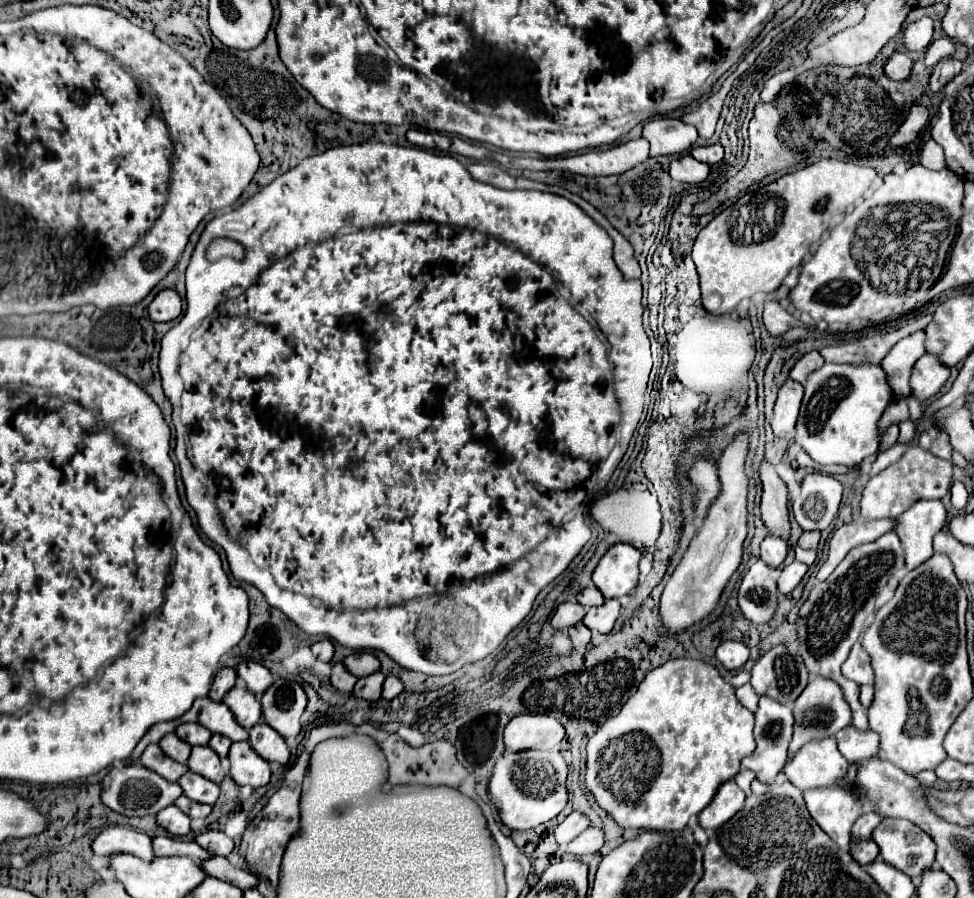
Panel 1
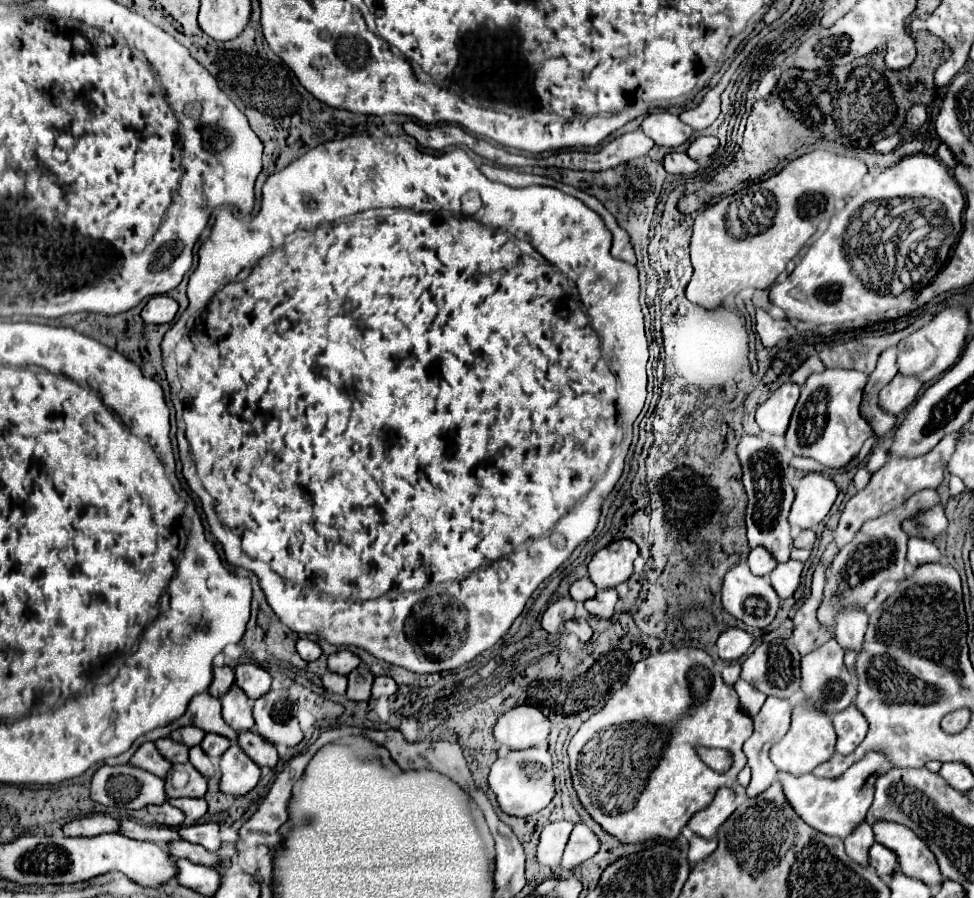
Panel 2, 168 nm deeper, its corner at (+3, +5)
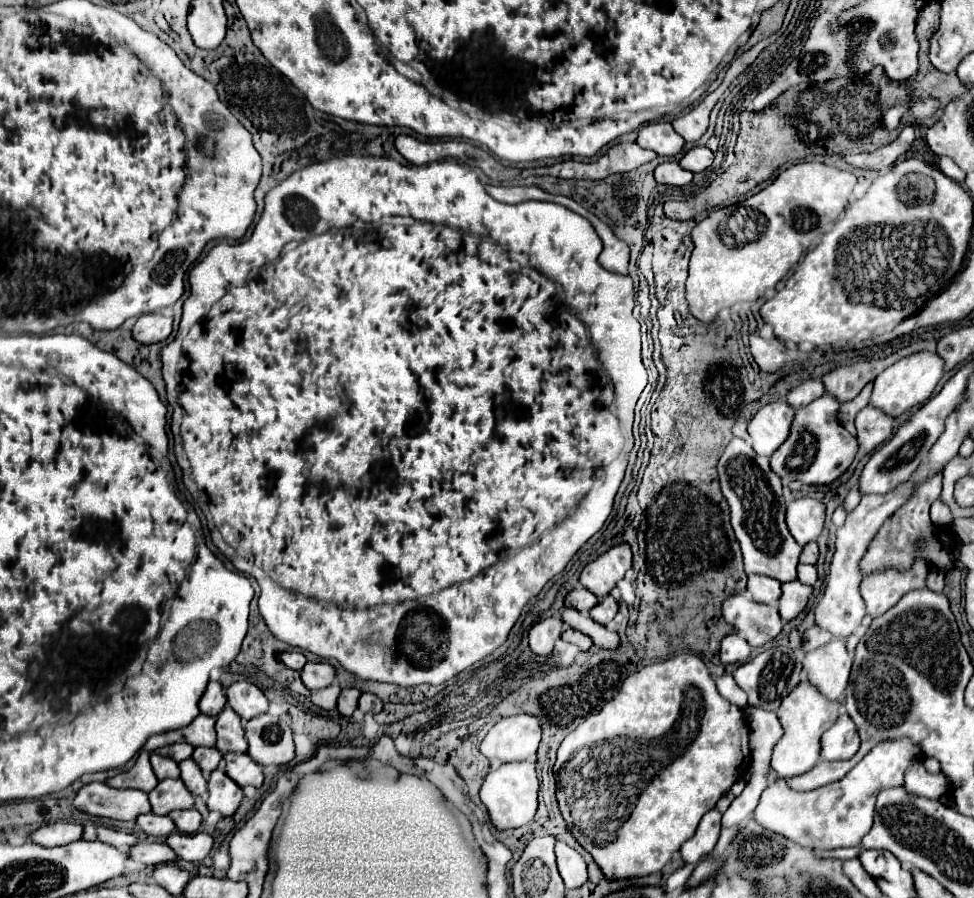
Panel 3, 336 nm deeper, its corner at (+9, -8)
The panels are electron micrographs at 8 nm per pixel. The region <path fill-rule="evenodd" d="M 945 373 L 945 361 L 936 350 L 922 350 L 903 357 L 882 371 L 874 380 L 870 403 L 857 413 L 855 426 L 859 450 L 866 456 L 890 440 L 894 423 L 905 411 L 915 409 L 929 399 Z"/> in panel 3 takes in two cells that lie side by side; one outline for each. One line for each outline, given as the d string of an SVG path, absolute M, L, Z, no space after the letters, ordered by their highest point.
M922 350L903 357L882 371L874 380L869 405L879 407L896 420L905 411L915 409L929 399L945 373L945 361L936 350Z
M863 407L855 417L859 450L868 456L885 441L890 440L895 433L894 423L894 417L879 407Z

